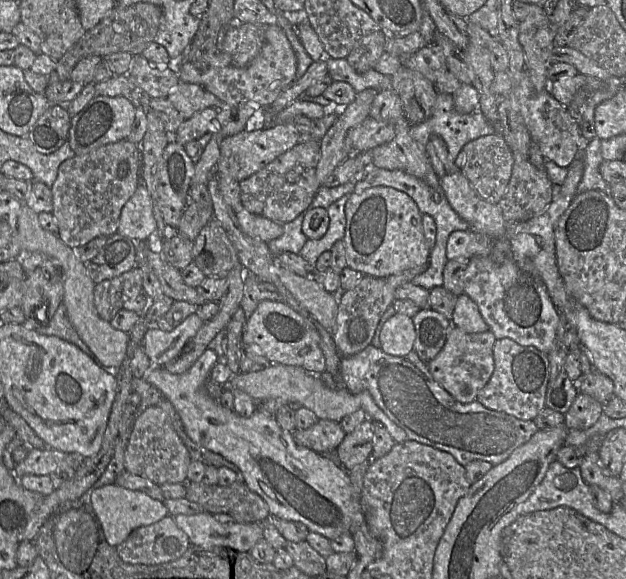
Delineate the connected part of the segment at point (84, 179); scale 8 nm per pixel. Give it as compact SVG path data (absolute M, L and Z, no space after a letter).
M128 139L107 144L87 154L74 156L63 161L58 175L51 187L53 197L52 215L58 225L59 238L69 247L78 248L99 236L111 236L117 233L123 206L135 193L141 174L140 146Z

